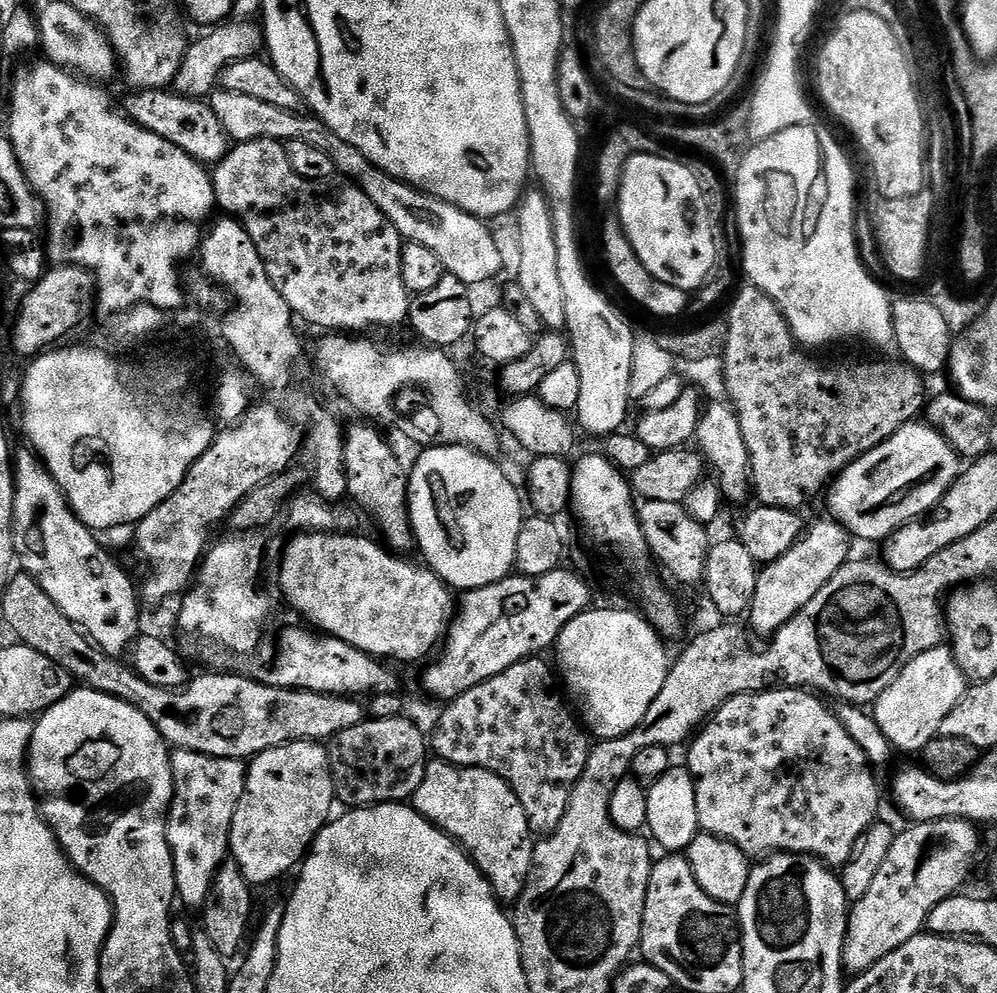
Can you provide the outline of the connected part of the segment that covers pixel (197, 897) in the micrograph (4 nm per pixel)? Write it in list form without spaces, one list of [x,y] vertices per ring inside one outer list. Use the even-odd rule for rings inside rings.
[[[175,749],[172,757],[172,805],[168,808],[168,845],[172,847],[176,895],[188,908],[203,909],[218,870],[229,859],[228,839],[234,810],[244,793],[248,770],[243,760],[214,758]]]

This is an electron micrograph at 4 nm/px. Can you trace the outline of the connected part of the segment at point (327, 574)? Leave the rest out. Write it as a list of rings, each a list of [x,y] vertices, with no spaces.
[[[304,530],[289,542],[284,548],[284,553],[280,556],[280,573],[276,576],[276,584],[280,587],[280,592],[284,595],[284,600],[296,612],[301,612],[305,616],[307,623],[313,629],[321,633],[338,638],[358,650],[377,658],[389,658],[393,656],[396,660],[424,660],[427,661],[432,651],[435,653],[441,647],[442,641],[447,633],[449,624],[452,623],[454,615],[454,592],[449,588],[431,568],[423,563],[411,564],[408,558],[395,552],[389,552],[383,543],[375,539],[367,540],[364,536],[357,534],[345,534],[342,532],[326,532],[323,530]]]

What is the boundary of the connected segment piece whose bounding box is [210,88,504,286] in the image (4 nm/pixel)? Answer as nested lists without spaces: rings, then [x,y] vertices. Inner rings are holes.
[[[220,88],[213,91],[210,96],[212,109],[218,114],[218,122],[228,134],[229,141],[236,144],[245,144],[251,140],[279,140],[287,142],[306,142],[315,146],[317,150],[330,154],[337,173],[345,181],[357,184],[386,214],[386,218],[398,230],[400,239],[418,246],[426,246],[442,262],[445,273],[458,278],[463,284],[475,286],[492,280],[504,268],[504,256],[500,253],[500,244],[492,237],[492,232],[487,228],[485,221],[479,216],[471,216],[466,210],[454,206],[429,192],[419,192],[414,186],[386,174],[374,162],[370,162],[362,154],[362,150],[354,150],[350,142],[345,142],[322,122],[319,116],[307,114],[303,111],[291,112],[273,106],[270,102],[262,102],[259,98],[250,98],[247,94],[234,94],[230,90]]]

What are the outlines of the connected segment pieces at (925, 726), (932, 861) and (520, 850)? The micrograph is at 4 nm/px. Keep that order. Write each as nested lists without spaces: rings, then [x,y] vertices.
[[[951,647],[926,650],[926,654],[918,654],[901,670],[898,678],[894,678],[894,682],[890,682],[886,690],[882,690],[874,705],[878,730],[886,734],[897,753],[923,753],[924,747],[940,735],[946,714],[950,714],[950,710],[958,706],[958,702],[964,697],[964,691],[969,687],[970,681],[962,674]]]
[[[931,820],[908,827],[912,828],[897,831],[894,846],[890,846],[890,854],[886,854],[886,862],[882,862],[870,890],[851,905],[848,932],[844,935],[845,973],[870,970],[886,954],[921,935],[930,910],[938,902],[957,895],[976,864],[981,829],[973,821]]]
[[[436,758],[425,768],[422,786],[410,804],[468,853],[490,882],[497,900],[515,902],[520,897],[532,872],[534,833],[522,802],[505,780],[485,768],[459,768]]]

